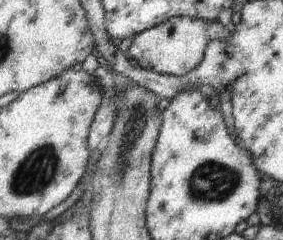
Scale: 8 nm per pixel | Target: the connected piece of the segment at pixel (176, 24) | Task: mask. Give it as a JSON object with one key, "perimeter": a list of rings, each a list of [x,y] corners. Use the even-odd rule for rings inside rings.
{"perimeter":[[[188,16],[172,17],[171,20],[135,35],[127,54],[144,69],[156,70],[170,76],[186,76],[203,63],[208,44],[220,39],[220,29],[226,29],[226,26],[218,21],[211,22]]]}

